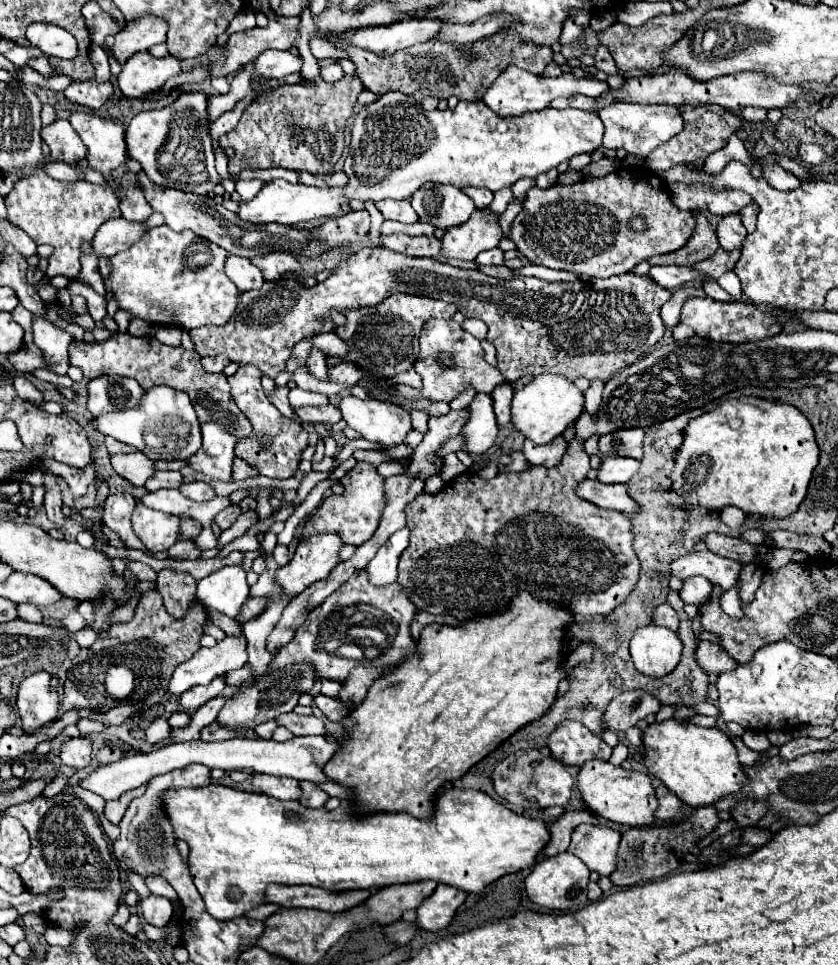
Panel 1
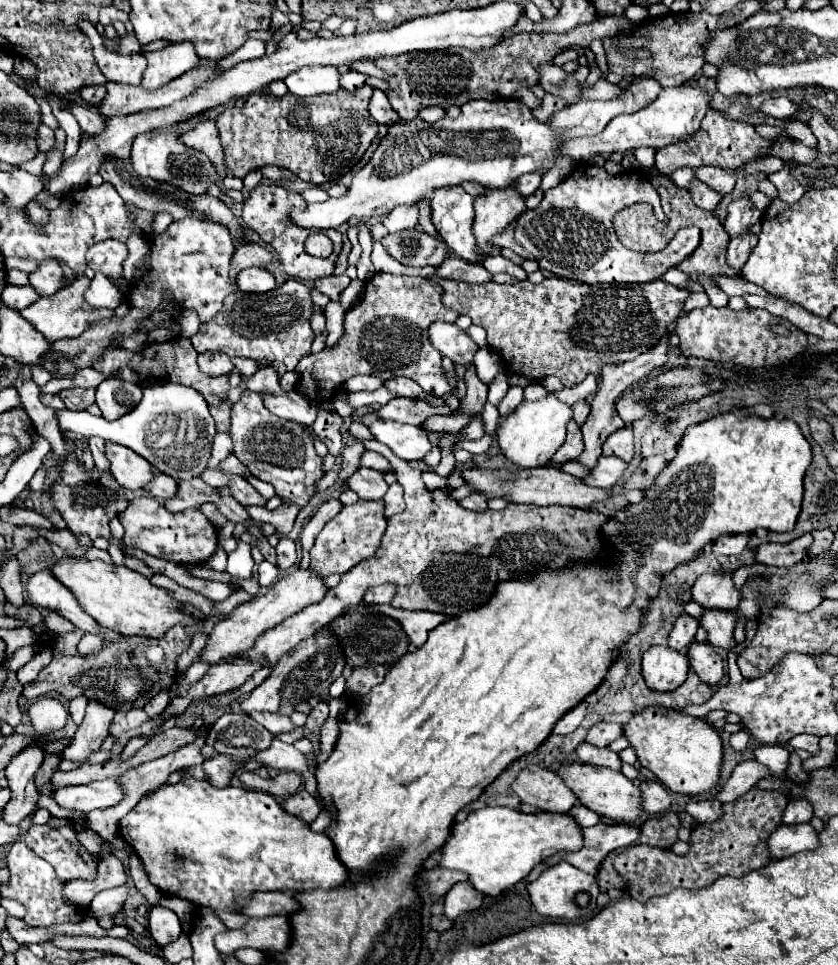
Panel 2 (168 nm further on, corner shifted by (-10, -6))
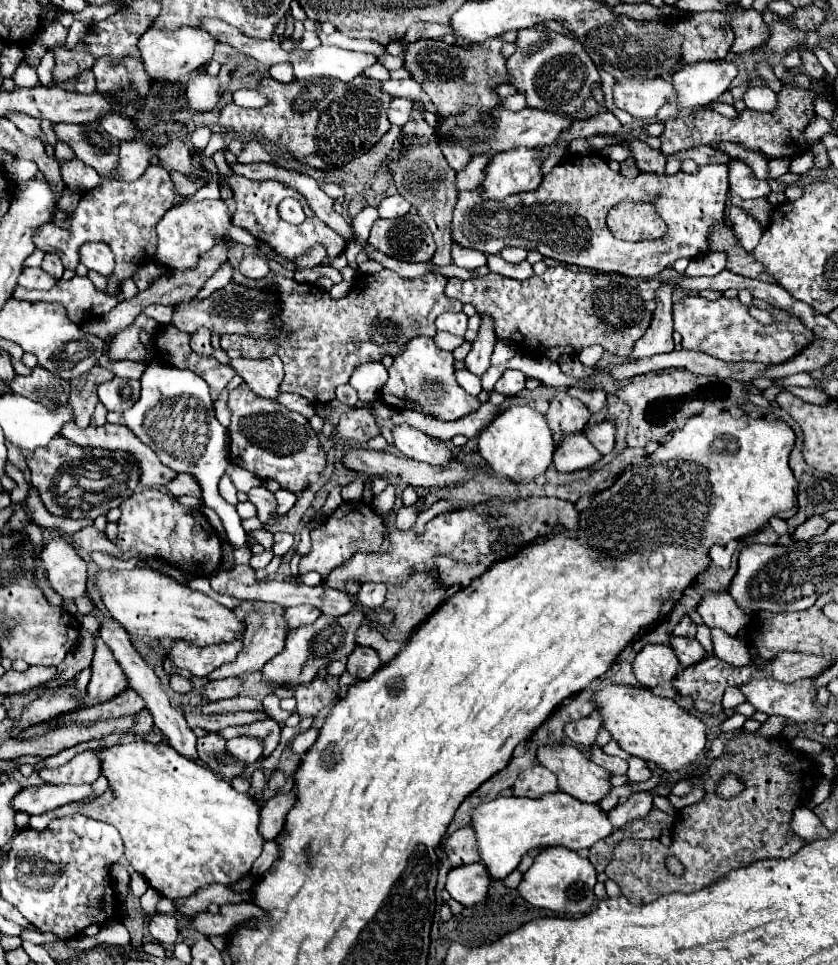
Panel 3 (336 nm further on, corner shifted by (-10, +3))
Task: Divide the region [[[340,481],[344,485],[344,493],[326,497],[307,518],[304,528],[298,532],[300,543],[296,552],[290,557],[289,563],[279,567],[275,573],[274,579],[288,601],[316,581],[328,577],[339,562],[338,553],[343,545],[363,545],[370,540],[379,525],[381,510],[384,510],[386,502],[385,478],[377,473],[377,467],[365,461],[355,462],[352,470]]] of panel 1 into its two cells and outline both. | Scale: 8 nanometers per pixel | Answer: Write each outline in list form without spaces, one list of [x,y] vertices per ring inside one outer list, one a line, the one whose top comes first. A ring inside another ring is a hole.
[[[358,461],[340,481],[344,485],[344,493],[332,494],[322,501],[316,511],[307,518],[304,528],[298,532],[300,542],[315,533],[336,533],[345,545],[359,547],[375,533],[381,510],[386,506],[385,478],[377,473],[377,467],[372,463]]]
[[[315,533],[301,541],[289,563],[279,567],[274,576],[287,600],[328,577],[339,562],[338,553],[343,545],[336,533]]]

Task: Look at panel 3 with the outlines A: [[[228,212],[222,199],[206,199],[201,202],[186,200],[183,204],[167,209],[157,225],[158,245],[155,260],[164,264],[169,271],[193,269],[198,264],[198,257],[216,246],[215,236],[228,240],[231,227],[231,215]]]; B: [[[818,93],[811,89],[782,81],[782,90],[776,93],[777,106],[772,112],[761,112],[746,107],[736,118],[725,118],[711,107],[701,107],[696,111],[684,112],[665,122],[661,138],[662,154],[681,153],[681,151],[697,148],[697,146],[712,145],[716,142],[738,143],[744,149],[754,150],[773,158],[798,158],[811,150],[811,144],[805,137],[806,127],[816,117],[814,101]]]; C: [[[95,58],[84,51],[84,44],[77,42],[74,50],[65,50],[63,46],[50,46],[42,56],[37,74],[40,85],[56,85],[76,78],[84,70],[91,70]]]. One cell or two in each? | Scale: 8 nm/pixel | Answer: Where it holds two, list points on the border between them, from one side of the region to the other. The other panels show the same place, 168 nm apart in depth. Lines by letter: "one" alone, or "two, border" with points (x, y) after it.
A: one
B: one
C: two, border (57, 47), (54, 50), (53, 82)

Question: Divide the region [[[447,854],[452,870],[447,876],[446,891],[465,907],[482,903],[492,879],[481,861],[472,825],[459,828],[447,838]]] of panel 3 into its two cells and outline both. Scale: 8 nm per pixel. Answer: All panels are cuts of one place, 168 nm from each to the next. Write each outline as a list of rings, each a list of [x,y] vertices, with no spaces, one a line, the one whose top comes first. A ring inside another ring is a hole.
[[[472,825],[459,828],[447,838],[447,854],[451,866],[455,869],[481,861]]]
[[[478,861],[451,869],[445,885],[451,898],[465,907],[482,903],[492,881],[486,865]]]

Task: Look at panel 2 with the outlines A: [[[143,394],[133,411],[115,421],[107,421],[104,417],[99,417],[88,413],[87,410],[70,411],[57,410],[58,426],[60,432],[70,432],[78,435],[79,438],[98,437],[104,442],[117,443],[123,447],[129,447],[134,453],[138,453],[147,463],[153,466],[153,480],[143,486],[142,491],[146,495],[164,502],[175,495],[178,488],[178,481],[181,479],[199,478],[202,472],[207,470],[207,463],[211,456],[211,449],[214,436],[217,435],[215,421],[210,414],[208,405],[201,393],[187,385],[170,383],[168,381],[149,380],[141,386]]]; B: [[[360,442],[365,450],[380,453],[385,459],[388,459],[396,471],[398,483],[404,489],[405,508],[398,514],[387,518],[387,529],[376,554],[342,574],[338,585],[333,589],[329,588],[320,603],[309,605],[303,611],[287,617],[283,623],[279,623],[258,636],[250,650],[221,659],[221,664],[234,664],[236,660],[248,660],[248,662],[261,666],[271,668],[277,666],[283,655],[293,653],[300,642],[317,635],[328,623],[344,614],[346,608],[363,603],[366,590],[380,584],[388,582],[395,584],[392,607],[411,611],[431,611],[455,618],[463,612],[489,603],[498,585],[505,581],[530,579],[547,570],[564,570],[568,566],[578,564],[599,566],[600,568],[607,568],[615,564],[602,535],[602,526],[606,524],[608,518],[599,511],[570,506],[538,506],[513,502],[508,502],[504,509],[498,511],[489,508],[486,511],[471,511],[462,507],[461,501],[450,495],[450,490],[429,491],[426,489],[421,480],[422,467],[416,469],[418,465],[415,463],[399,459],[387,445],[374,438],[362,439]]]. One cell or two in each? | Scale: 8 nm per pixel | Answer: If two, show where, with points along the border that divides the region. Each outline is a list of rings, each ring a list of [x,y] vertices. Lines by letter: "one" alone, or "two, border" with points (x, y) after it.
A: two, border (154, 469), (160, 473), (168, 474), (177, 481)
B: one

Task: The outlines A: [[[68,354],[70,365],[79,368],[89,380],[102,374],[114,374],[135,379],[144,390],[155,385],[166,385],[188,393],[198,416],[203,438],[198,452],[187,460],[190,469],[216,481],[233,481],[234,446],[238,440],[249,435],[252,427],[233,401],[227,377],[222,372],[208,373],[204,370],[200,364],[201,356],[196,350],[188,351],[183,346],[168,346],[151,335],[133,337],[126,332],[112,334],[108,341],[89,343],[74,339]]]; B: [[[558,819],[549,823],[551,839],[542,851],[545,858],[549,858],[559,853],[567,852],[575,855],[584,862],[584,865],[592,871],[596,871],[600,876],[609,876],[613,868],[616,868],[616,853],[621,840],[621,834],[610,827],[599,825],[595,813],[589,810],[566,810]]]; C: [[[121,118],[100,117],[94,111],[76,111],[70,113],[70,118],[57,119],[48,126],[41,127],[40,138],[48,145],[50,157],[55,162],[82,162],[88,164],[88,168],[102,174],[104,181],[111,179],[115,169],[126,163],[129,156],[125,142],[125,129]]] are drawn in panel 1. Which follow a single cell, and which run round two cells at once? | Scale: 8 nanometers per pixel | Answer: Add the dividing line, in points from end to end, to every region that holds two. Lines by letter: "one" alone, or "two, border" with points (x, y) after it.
A: one
B: two, border (598, 824), (582, 822), (571, 833), (567, 851)
C: two, border (68, 120), (73, 131), (83, 142), (86, 150), (84, 154), (85, 159)

